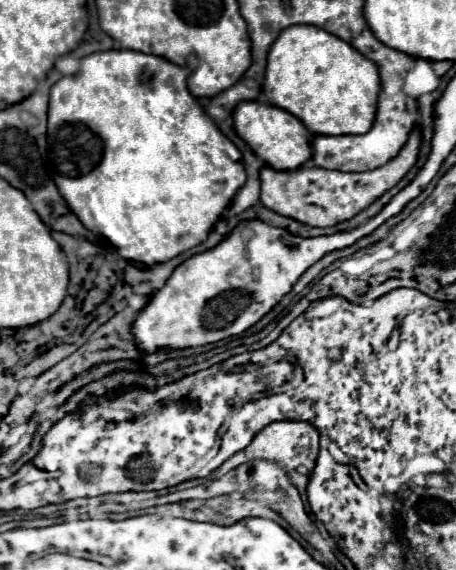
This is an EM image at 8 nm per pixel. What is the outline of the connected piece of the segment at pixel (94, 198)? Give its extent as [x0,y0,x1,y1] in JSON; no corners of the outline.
[48,51,246,265]

